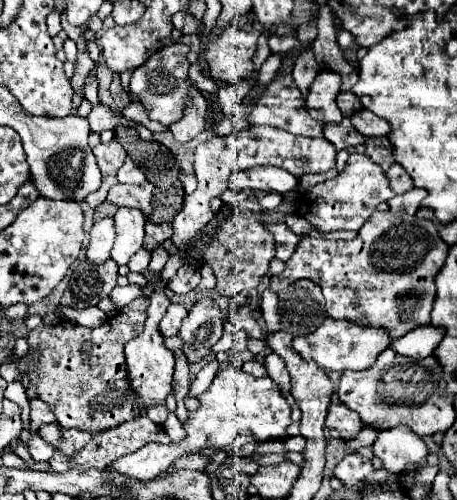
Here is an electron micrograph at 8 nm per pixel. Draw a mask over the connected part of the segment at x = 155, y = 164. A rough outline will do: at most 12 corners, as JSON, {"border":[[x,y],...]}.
{"border":[[157,141],[123,145],[157,187],[147,221],[173,223],[183,209],[181,167]]}

